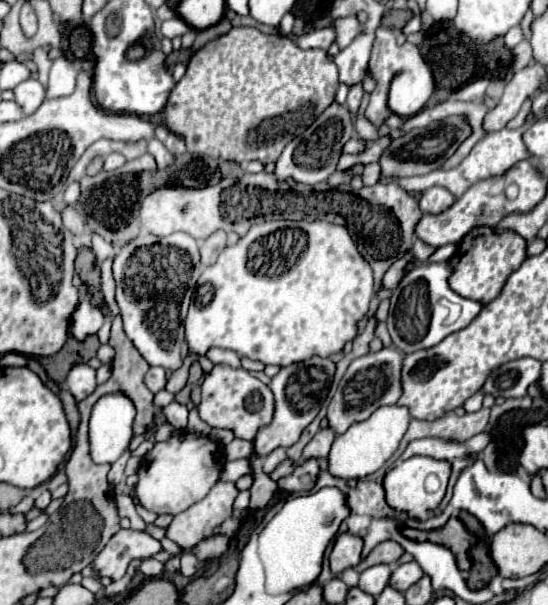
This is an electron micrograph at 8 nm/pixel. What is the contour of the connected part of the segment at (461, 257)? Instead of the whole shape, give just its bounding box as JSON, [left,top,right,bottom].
[448,225,528,305]

